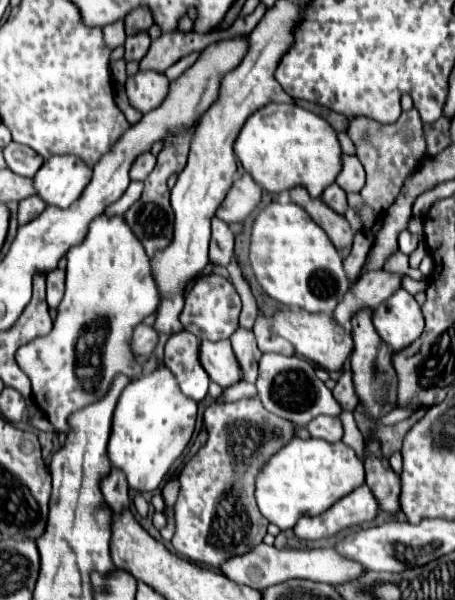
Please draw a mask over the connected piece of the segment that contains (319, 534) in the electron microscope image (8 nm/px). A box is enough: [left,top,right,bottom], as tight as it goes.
[294,483,378,539]

